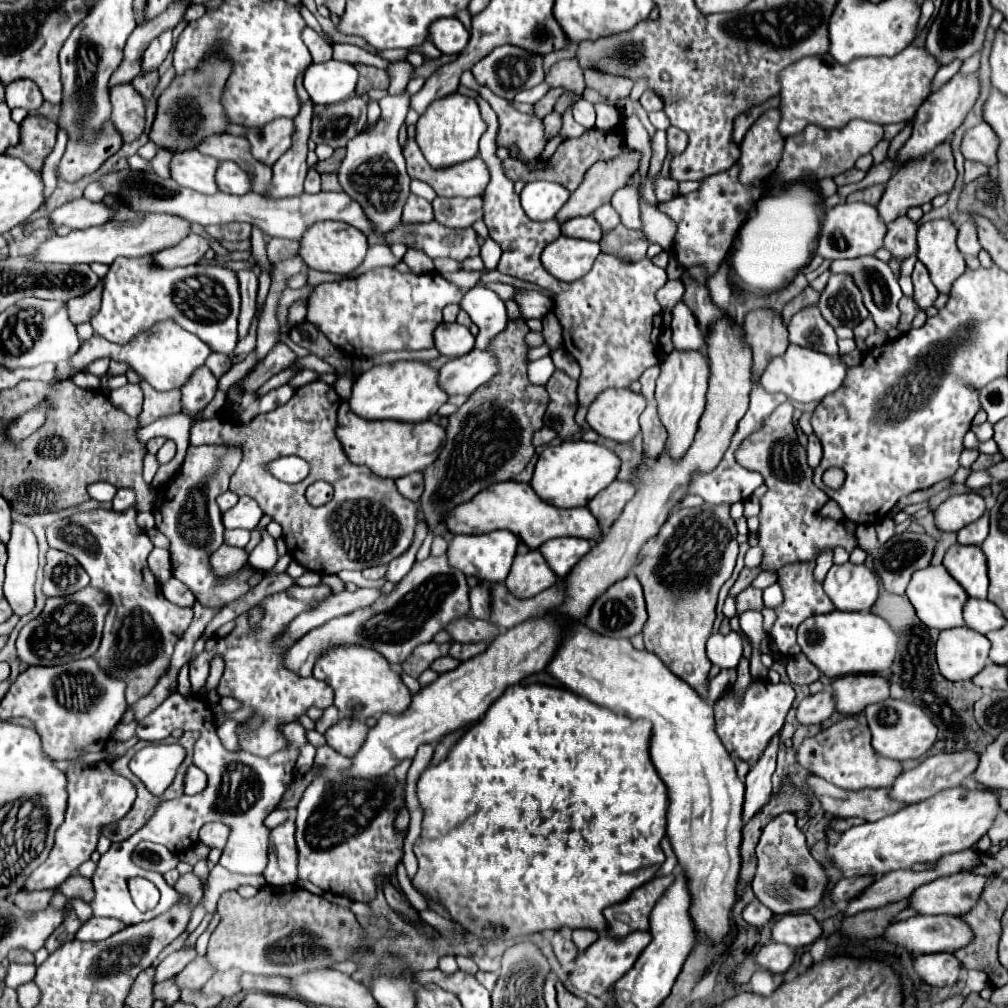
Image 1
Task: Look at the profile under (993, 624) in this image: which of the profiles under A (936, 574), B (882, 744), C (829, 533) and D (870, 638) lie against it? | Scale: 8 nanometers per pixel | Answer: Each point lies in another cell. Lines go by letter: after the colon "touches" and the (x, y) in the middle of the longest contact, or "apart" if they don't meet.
A: touches (962, 612)
B: apart
C: apart
D: apart

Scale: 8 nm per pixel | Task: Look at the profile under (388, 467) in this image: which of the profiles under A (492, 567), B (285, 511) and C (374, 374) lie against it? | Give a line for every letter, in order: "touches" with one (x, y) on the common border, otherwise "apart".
A: apart
B: touches (344, 449)
C: touches (383, 419)

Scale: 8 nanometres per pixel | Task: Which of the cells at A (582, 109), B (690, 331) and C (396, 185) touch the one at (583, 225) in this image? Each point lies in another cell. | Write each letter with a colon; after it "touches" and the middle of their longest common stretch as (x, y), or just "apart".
A: apart
B: apart
C: apart

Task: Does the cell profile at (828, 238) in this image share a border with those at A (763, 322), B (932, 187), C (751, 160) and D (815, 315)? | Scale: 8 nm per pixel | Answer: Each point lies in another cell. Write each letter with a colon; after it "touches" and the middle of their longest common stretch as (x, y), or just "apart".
A: apart
B: touches (879, 216)
C: apart
D: apart

